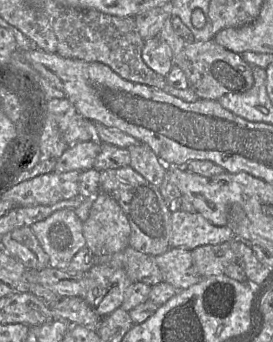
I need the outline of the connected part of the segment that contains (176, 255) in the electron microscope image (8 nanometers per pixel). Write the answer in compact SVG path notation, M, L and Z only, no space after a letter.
M170 248L164 254L154 257L163 275L163 282L178 290L195 285L202 279L194 267L190 250Z

